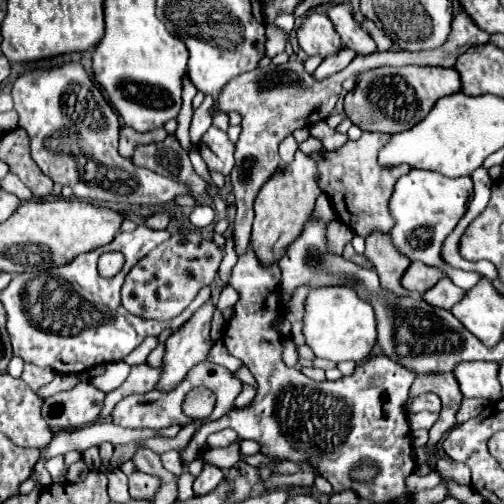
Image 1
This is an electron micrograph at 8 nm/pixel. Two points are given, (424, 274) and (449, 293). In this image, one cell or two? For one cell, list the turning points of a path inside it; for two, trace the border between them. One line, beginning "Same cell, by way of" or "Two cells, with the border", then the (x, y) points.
Two cells, with the border (421, 294), (424, 294), (426, 291), (428, 291), (428, 289), (435, 287), (438, 281), (447, 278)

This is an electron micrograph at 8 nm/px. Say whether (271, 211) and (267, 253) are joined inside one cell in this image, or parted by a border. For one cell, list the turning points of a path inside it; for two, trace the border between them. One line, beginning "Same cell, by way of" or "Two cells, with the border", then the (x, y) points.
Same cell, by way of (271, 241)

